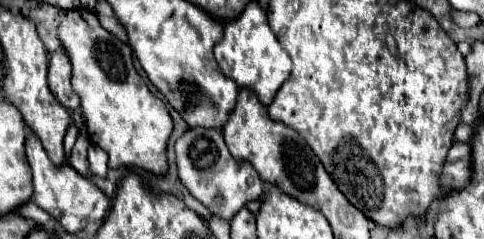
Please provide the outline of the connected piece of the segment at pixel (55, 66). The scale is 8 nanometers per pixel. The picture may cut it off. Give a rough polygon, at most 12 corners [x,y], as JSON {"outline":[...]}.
{"outline":[[64,51],[50,57],[48,85],[70,111],[80,107],[70,85],[70,63]]}

